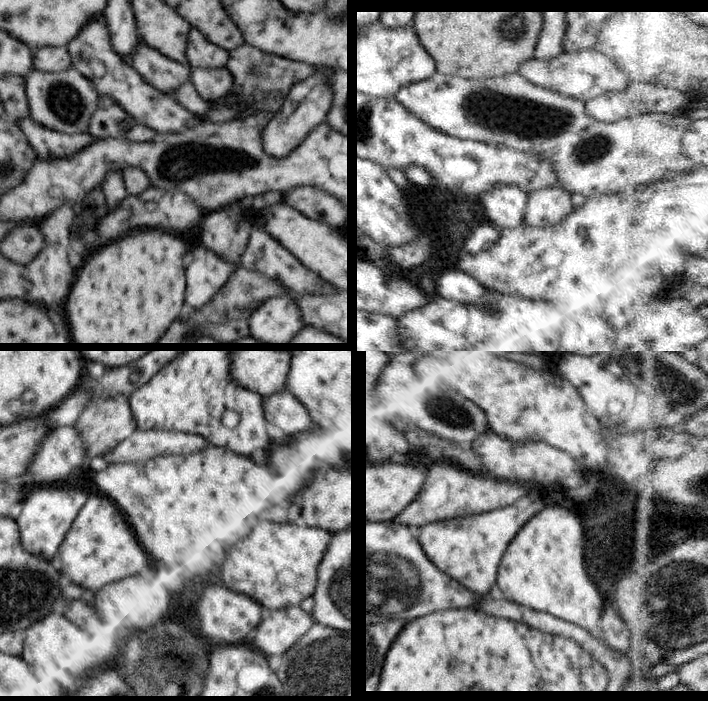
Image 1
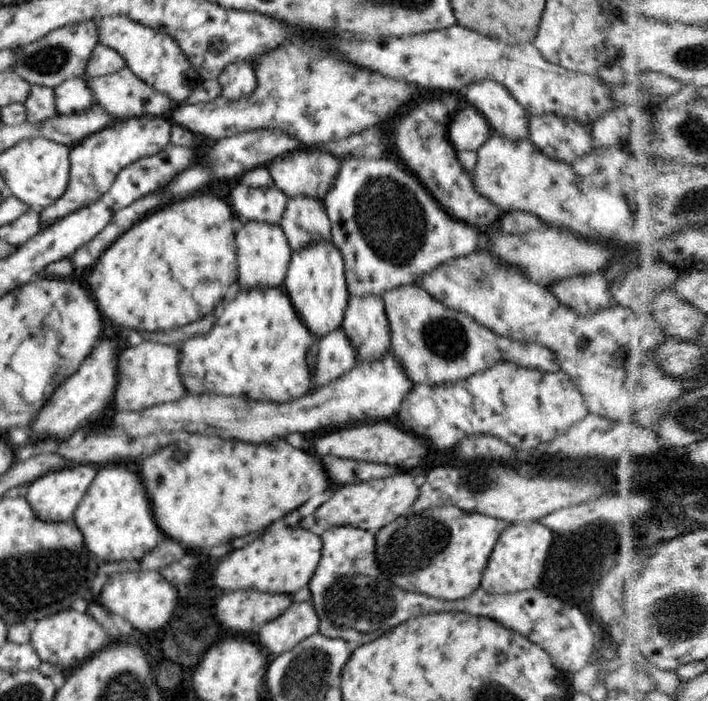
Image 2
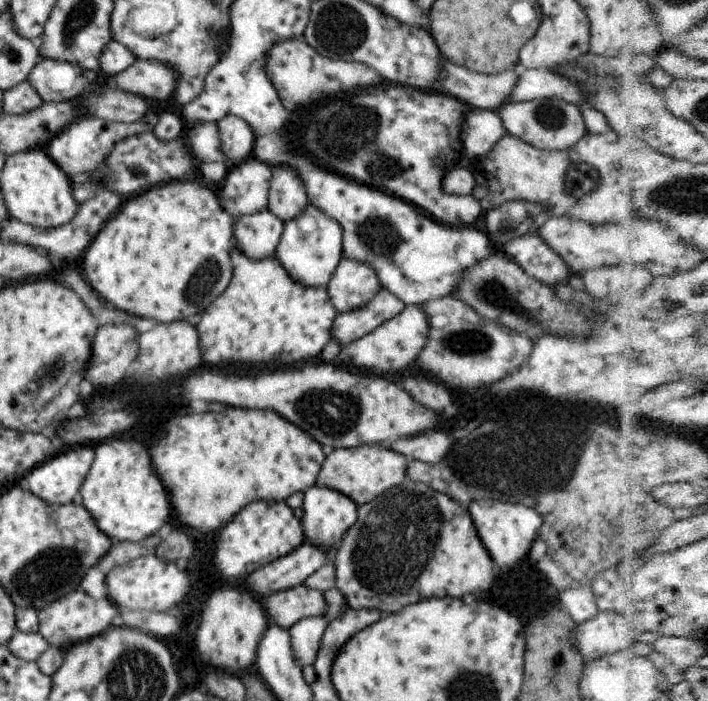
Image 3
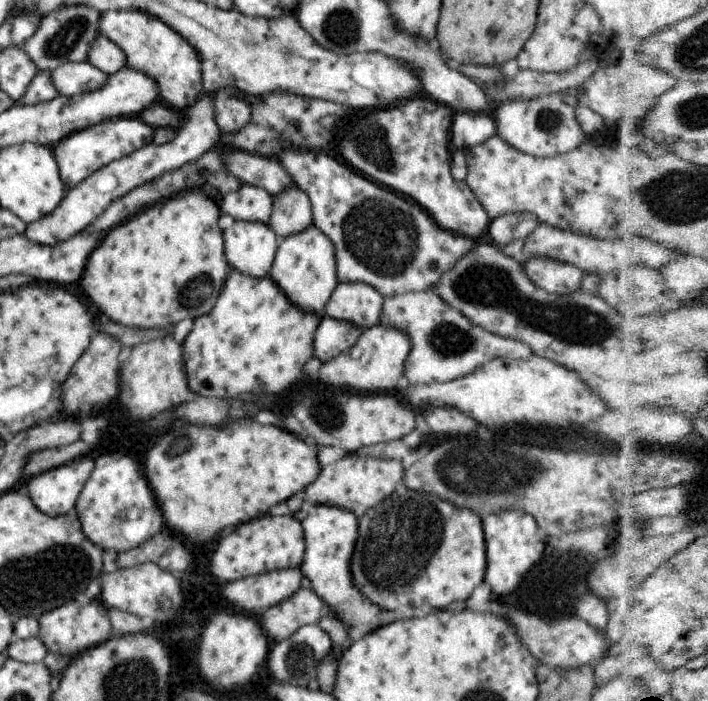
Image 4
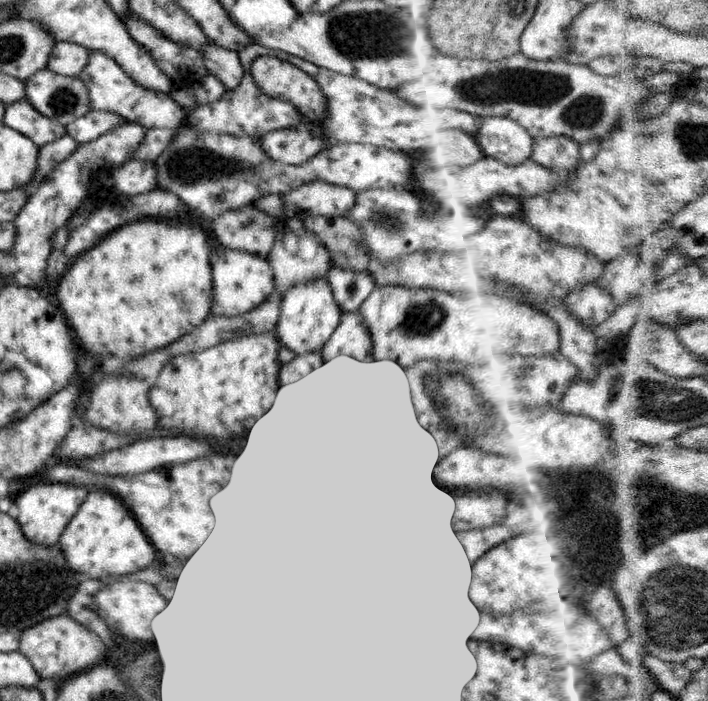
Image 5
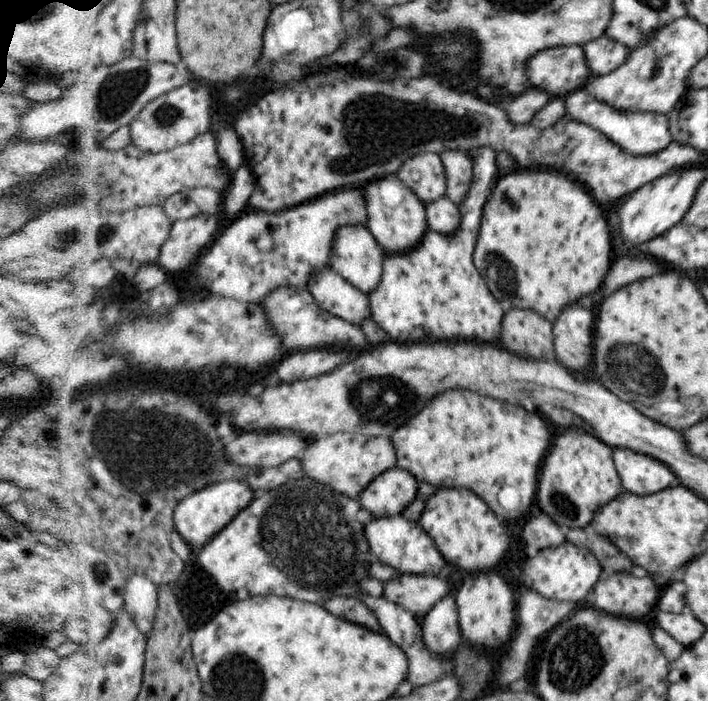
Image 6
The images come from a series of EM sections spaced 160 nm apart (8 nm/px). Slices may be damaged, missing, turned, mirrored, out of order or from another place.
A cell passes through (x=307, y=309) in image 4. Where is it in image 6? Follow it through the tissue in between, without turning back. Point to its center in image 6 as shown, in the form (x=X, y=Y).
(x=395, y=217)

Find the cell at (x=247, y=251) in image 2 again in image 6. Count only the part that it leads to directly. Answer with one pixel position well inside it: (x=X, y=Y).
(x=442, y=217)

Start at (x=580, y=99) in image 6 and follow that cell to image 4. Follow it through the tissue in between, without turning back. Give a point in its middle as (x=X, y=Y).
(x=78, y=156)

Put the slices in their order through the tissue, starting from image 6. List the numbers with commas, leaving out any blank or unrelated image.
6, 3, 4, 2, 5, 1

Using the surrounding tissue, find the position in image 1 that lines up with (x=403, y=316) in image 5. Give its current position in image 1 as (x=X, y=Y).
(x=396, y=339)

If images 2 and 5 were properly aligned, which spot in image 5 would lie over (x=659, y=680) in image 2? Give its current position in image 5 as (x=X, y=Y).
(x=666, y=669)

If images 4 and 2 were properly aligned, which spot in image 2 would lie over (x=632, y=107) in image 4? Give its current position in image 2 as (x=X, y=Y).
(x=641, y=106)

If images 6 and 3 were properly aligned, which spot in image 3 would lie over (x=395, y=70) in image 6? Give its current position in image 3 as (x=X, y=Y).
(x=307, y=75)

